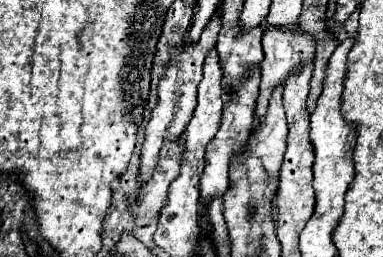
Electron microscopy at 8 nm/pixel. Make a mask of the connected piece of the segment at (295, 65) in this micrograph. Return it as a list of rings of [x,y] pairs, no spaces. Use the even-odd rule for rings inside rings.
[[[266,29],[264,37],[262,37],[262,47],[264,47],[264,61],[260,65],[262,71],[262,81],[260,81],[260,95],[256,101],[256,119],[264,121],[264,113],[268,109],[268,101],[272,97],[272,89],[276,89],[276,85],[284,83],[288,77],[300,73],[300,69],[312,61],[314,57],[314,43],[312,37],[304,37],[304,33],[300,33],[298,29],[294,31],[280,31],[280,29]]]

